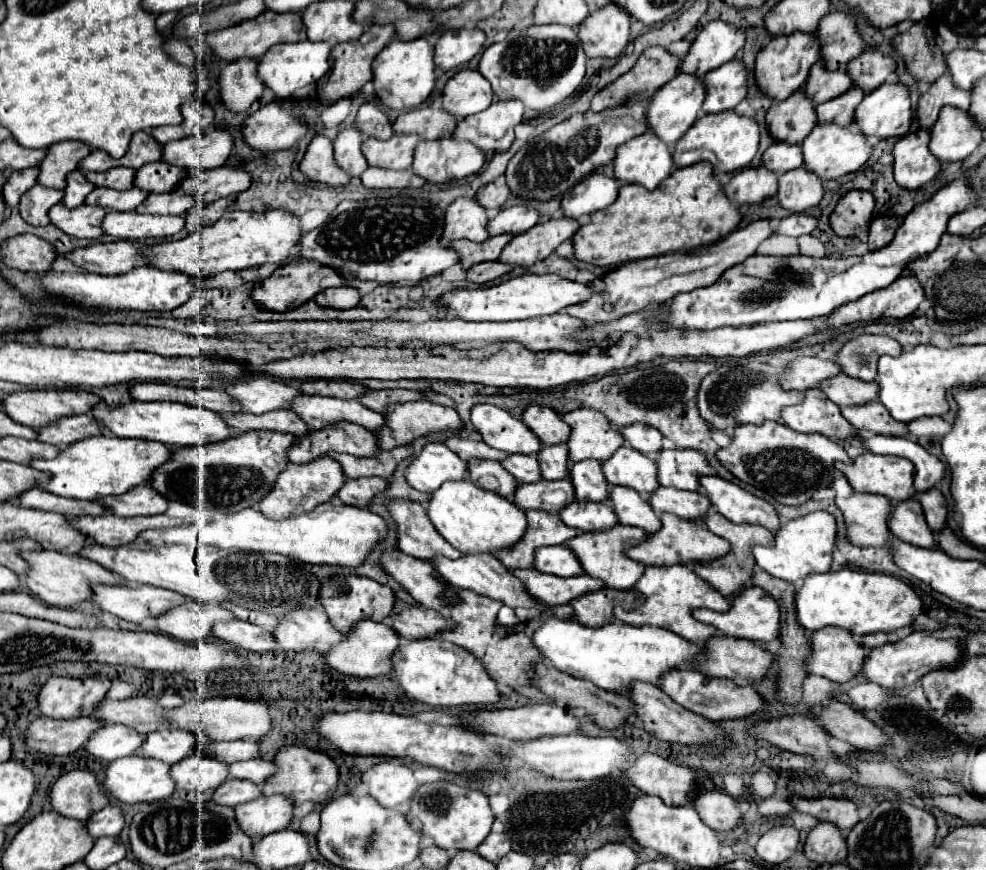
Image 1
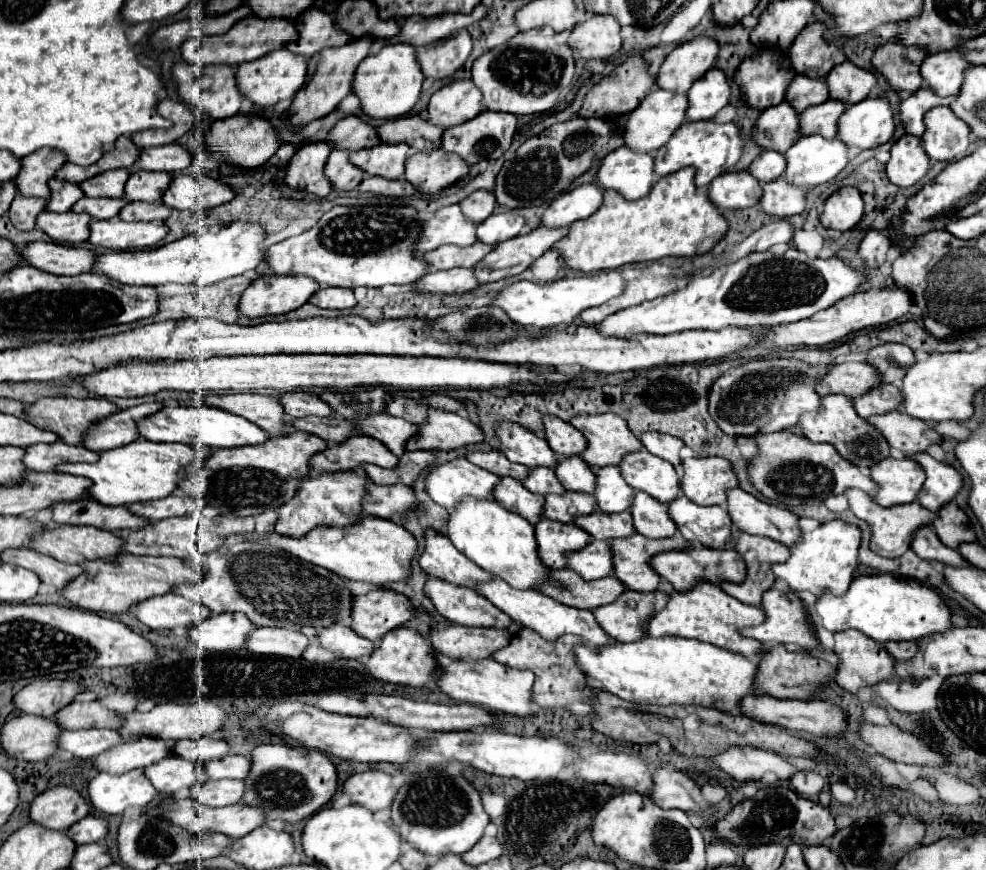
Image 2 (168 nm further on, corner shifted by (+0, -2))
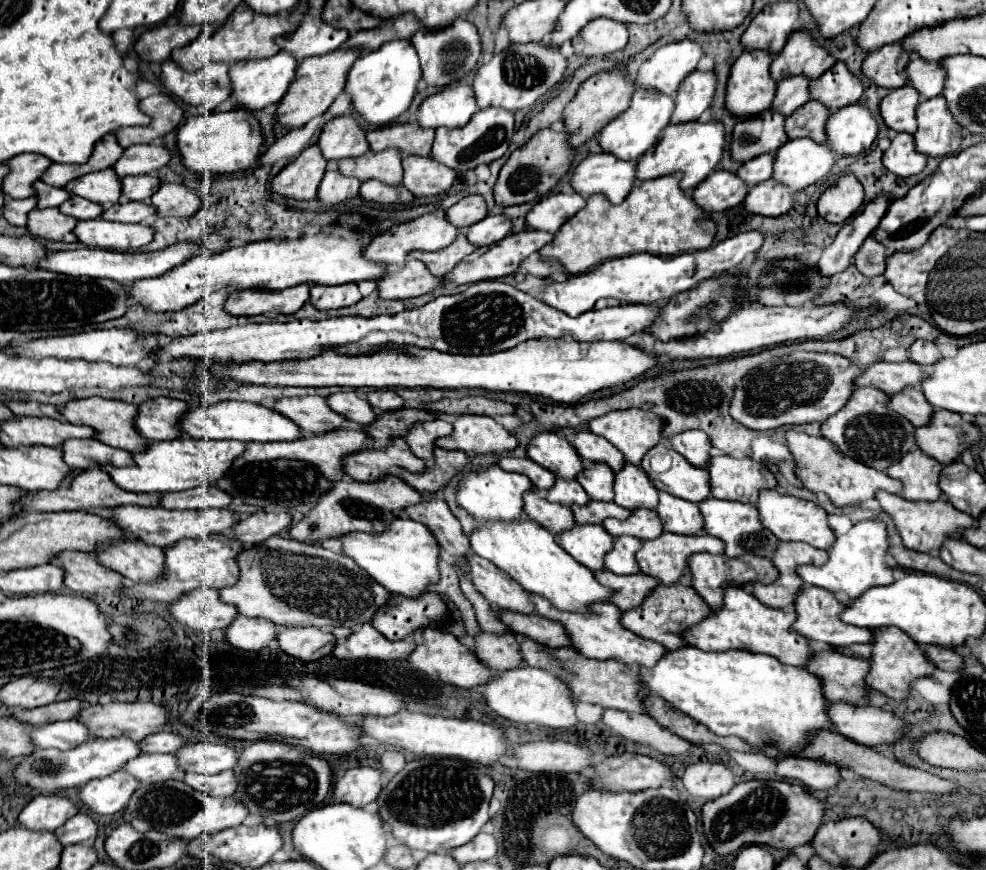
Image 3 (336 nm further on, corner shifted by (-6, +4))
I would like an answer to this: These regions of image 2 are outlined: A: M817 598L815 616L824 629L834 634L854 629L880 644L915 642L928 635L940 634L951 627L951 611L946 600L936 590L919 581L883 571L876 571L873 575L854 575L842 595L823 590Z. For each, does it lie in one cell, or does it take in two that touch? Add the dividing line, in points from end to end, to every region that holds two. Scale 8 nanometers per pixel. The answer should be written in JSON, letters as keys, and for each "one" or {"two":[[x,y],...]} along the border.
{"A":"one"}

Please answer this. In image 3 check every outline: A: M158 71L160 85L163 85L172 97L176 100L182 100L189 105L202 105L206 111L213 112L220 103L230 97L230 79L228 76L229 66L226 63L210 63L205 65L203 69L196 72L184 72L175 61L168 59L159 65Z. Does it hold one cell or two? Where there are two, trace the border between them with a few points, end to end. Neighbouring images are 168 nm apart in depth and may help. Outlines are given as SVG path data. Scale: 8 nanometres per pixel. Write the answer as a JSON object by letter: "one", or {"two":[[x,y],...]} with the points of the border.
{"A":"one"}

